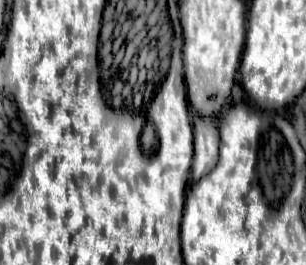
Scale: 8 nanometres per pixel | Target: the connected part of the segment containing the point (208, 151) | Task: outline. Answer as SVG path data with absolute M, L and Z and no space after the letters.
M193 119L193 165L191 165L191 179L201 179L215 167L217 153L219 153L219 131L217 127L207 119Z

